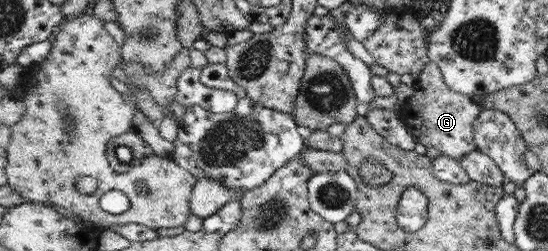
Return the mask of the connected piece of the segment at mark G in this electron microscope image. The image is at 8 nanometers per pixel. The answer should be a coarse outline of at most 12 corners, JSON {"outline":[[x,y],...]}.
{"outline":[[429,61],[401,109],[416,143],[459,161],[482,112]]}

